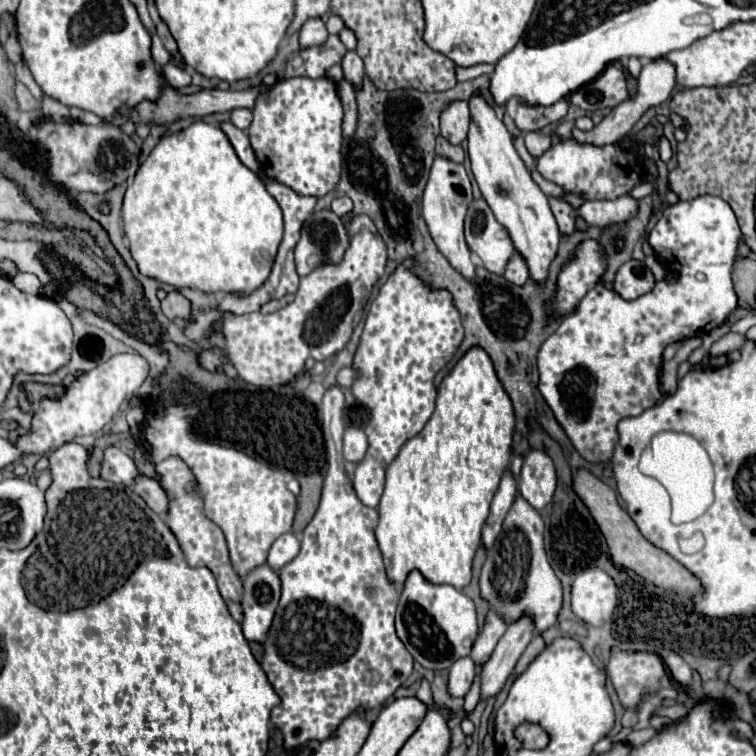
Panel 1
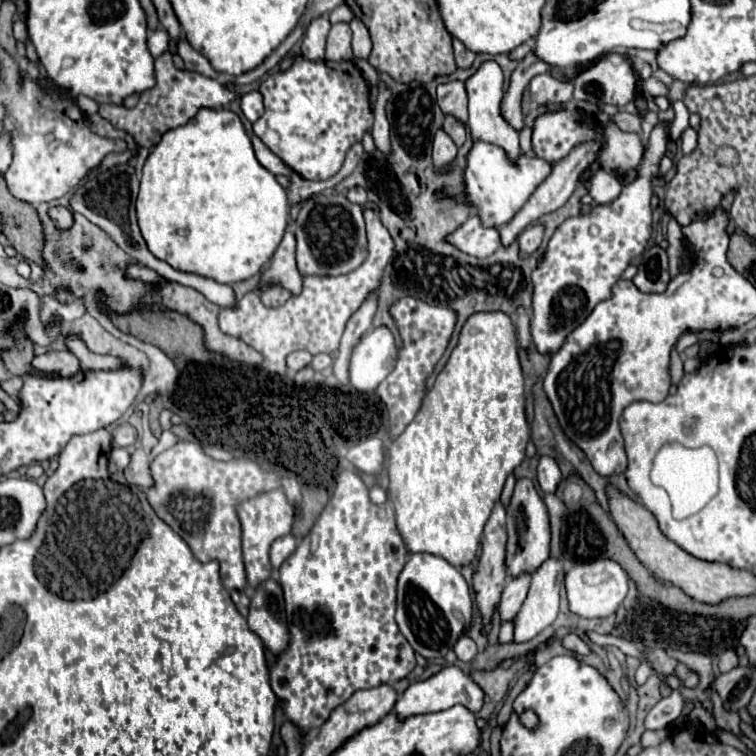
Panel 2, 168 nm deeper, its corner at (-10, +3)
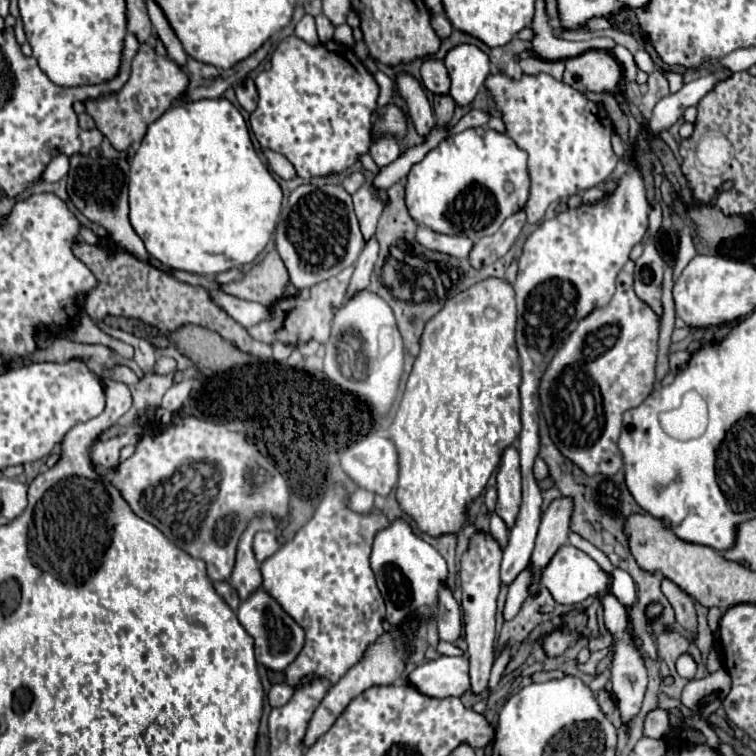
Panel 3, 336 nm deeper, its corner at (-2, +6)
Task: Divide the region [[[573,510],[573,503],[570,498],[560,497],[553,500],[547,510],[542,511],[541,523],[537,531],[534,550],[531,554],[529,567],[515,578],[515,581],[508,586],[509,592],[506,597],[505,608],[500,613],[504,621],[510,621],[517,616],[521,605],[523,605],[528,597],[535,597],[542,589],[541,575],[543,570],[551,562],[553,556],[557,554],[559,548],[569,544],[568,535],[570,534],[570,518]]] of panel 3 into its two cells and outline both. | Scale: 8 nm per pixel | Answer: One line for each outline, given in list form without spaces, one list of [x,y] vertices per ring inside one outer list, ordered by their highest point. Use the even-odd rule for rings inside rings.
[[[560,497],[553,500],[547,510],[542,511],[541,523],[537,531],[534,550],[531,554],[529,567],[531,583],[528,597],[535,597],[542,589],[541,575],[543,570],[557,554],[559,548],[569,544],[570,518],[573,503],[570,498]]]
[[[530,567],[524,570],[515,578],[515,581],[508,586],[509,592],[506,597],[505,608],[500,613],[504,621],[510,621],[517,616],[521,605],[528,600],[528,590],[531,583]]]

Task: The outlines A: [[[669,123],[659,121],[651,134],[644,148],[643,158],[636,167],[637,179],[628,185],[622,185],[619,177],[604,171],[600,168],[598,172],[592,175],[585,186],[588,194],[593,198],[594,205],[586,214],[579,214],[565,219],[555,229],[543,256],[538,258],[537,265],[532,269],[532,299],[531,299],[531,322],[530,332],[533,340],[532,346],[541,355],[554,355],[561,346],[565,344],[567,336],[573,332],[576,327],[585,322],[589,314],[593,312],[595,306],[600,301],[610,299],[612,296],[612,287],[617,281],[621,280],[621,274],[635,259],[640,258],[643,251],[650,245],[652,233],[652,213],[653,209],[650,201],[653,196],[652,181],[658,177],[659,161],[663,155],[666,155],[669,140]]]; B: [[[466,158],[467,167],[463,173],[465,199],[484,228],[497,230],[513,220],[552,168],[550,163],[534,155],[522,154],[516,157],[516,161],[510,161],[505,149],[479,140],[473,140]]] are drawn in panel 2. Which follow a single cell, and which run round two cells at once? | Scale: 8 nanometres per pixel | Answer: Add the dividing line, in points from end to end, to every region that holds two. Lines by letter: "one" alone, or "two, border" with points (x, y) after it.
A: two, border (623, 185), (614, 199), (607, 204), (594, 204)
B: one

